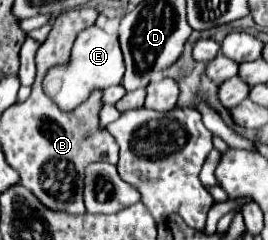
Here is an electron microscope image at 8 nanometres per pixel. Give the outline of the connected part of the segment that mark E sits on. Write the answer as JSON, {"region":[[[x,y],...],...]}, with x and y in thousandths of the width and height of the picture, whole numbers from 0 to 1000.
{"region":[[[332,113],[302,129],[272,179],[265,246],[235,271],[205,271],[175,296],[160,329],[160,379],[190,404],[228,463],[280,463],[347,379],[384,379],[414,354],[444,354],[466,304],[459,229],[444,204],[444,163],[392,138],[369,113]]]}

